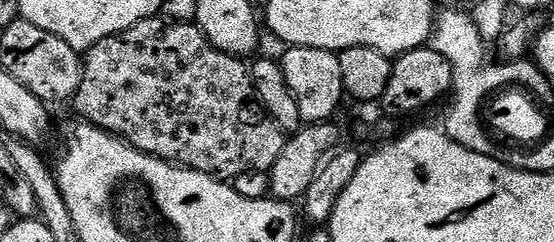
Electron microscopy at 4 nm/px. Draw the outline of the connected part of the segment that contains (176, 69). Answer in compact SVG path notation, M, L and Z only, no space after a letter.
M163 17L139 19L137 25L120 35L97 41L85 52L83 76L73 106L80 120L126 139L146 155L224 181L234 181L247 171L270 172L288 141L259 104L248 64L215 48L194 22L177 23Z

